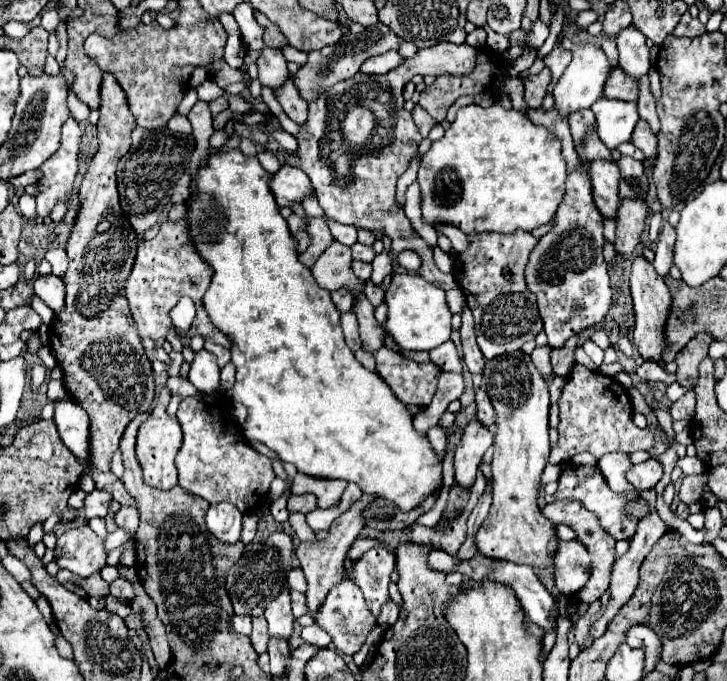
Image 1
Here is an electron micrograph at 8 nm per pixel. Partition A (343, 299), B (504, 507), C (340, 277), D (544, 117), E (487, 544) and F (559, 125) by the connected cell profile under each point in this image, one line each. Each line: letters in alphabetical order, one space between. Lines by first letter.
A
B E
C
D F

